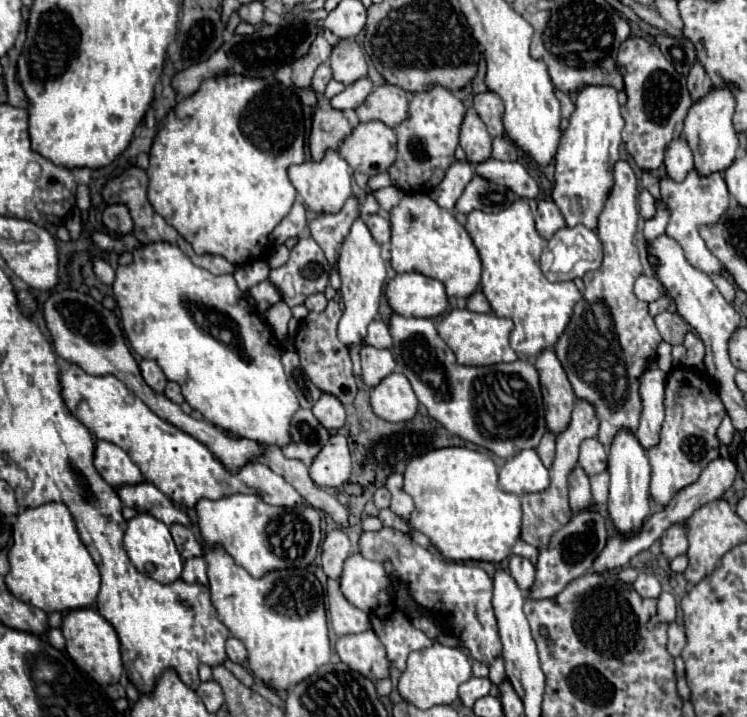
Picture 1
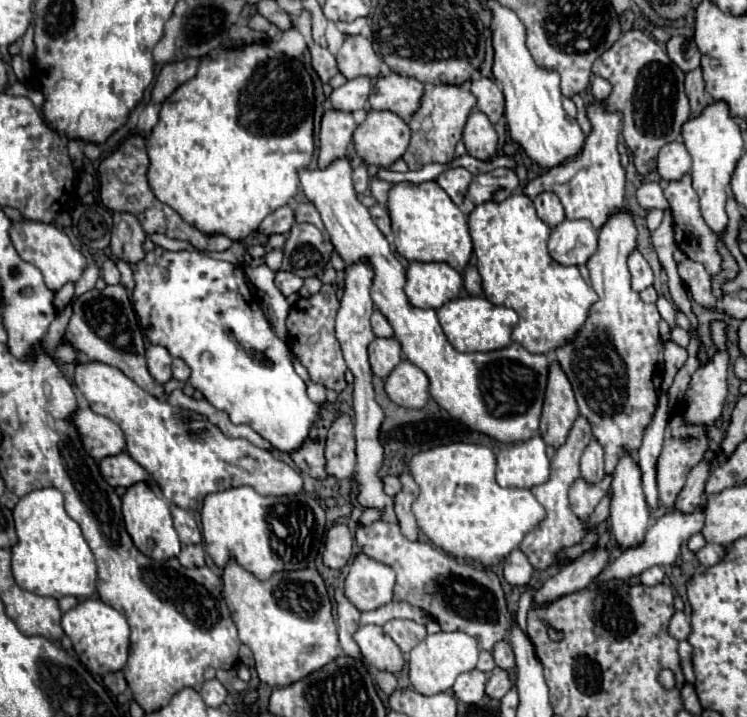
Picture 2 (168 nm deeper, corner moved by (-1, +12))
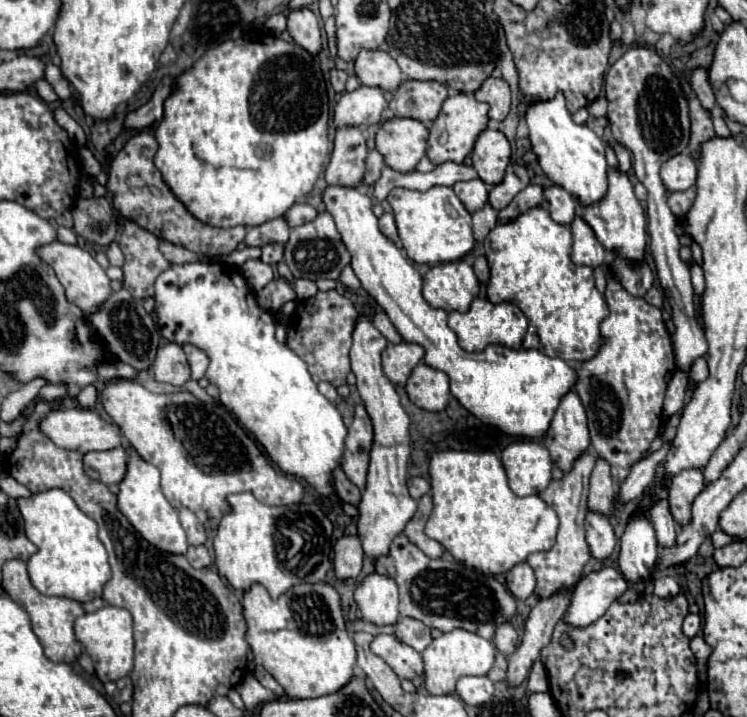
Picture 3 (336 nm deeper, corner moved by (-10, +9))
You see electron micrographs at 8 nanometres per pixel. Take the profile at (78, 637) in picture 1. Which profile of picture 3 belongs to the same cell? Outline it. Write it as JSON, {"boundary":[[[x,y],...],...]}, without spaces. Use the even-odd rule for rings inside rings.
{"boundary":[[[104,605],[94,613],[84,613],[74,623],[76,639],[82,643],[84,651],[92,657],[96,675],[102,683],[122,679],[132,671],[134,657],[134,637],[132,637],[132,615],[130,611],[114,605]]]}

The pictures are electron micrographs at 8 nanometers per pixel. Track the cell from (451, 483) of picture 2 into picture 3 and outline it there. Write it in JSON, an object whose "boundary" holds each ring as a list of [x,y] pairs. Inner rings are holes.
{"boundary":[[[443,450],[432,455],[430,459],[430,485],[434,511],[426,523],[426,535],[442,543],[446,551],[452,553],[460,563],[482,571],[484,575],[502,575],[514,565],[524,563],[530,553],[548,551],[554,545],[558,515],[544,503],[538,495],[518,497],[510,491],[508,479],[502,467],[502,458],[493,451]]]}

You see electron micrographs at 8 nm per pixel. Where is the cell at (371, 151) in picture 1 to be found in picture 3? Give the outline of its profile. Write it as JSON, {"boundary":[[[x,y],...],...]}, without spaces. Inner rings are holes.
{"boundary":[[[394,117],[382,123],[376,135],[376,149],[384,155],[388,167],[410,173],[426,155],[426,141],[428,129],[422,121]]]}

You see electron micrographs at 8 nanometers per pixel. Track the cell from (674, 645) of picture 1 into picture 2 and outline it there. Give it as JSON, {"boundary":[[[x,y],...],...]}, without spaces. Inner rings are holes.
{"boundary":[[[675,612],[671,622],[669,622],[669,634],[675,638],[675,640],[685,640],[691,632],[691,624],[689,620],[685,618],[683,612]]]}

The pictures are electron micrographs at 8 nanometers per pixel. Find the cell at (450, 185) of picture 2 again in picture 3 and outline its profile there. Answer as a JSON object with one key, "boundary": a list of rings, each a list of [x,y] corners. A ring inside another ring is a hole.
{"boundary":[[[472,179],[472,181],[460,181],[454,185],[454,193],[458,195],[458,199],[464,203],[464,207],[474,213],[478,209],[482,209],[488,203],[488,187],[484,181],[480,179]]]}

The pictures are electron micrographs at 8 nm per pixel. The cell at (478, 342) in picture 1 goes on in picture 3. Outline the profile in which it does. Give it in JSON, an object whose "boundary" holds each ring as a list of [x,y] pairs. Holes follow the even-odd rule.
{"boundary":[[[474,299],[470,311],[450,311],[448,315],[450,329],[458,335],[458,343],[466,351],[482,351],[486,345],[502,345],[510,349],[522,349],[522,339],[526,335],[528,319],[514,303],[490,303],[488,299]]]}

